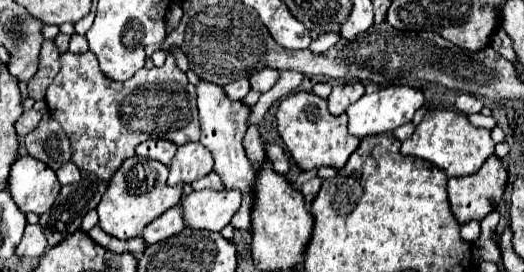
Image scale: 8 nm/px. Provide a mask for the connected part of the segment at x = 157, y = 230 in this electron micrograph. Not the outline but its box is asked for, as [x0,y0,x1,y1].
[143,205,185,243]

